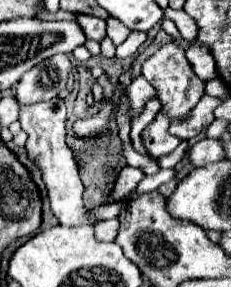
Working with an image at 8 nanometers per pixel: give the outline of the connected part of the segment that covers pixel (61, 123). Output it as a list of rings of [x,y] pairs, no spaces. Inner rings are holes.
[[[52,98],[48,102],[38,102],[32,106],[20,106],[20,124],[28,132],[26,150],[34,158],[34,162],[40,166],[50,206],[54,216],[62,226],[82,226],[82,224],[98,224],[98,218],[92,216],[92,210],[82,204],[80,194],[80,178],[78,178],[78,164],[74,160],[72,150],[66,144],[66,106],[62,98]]]

